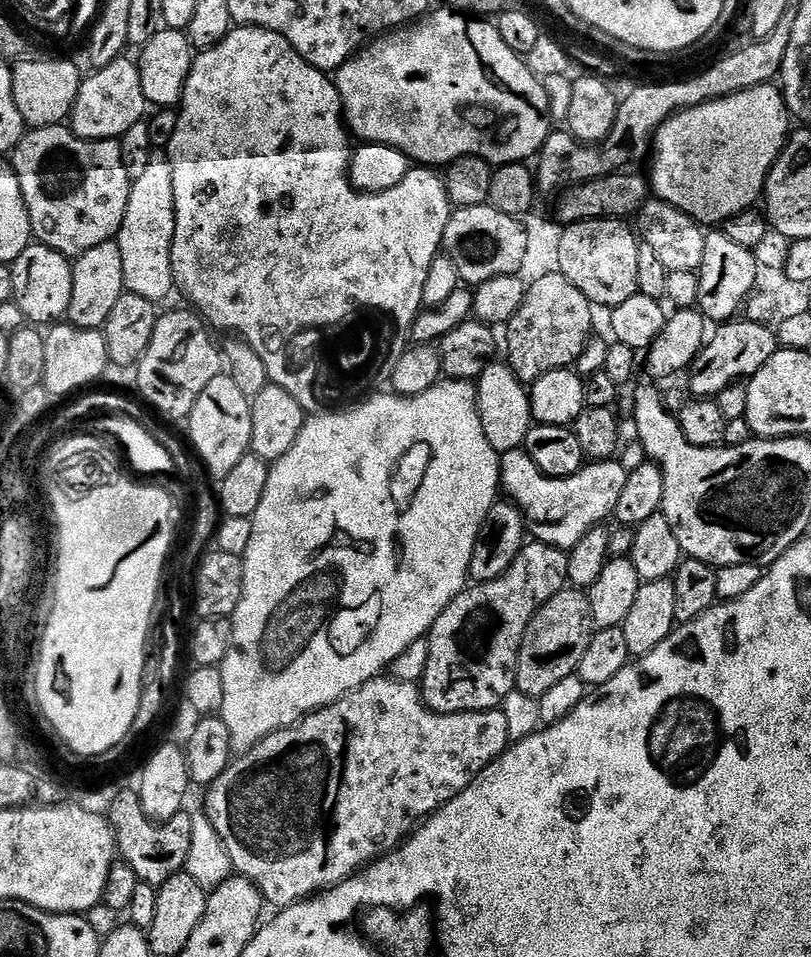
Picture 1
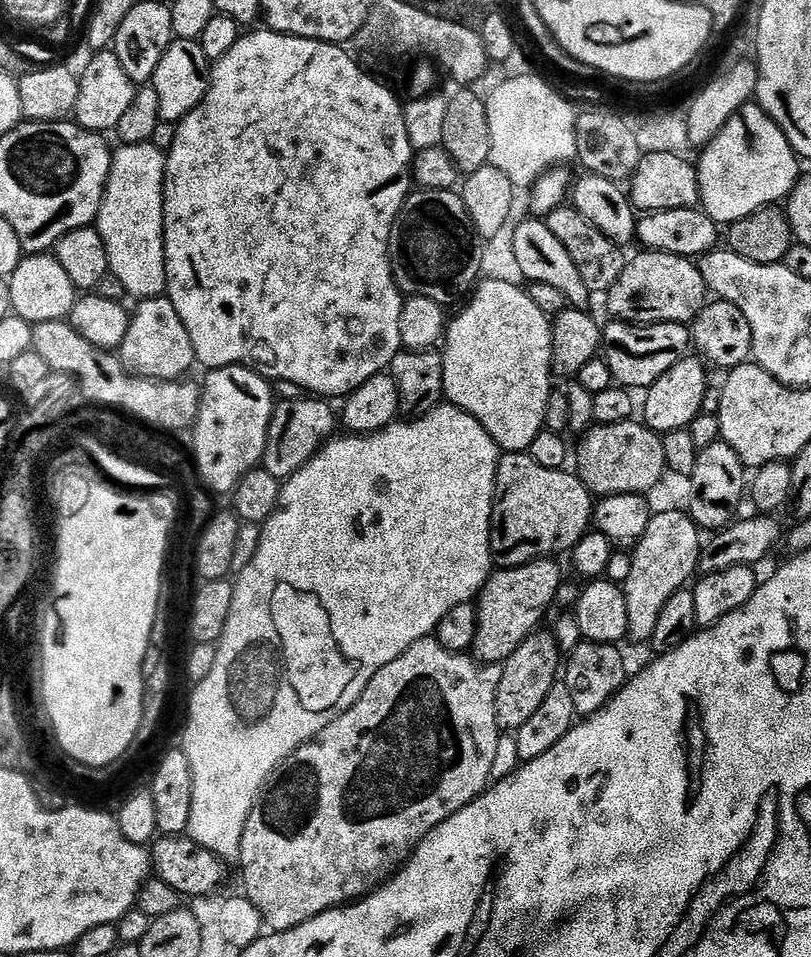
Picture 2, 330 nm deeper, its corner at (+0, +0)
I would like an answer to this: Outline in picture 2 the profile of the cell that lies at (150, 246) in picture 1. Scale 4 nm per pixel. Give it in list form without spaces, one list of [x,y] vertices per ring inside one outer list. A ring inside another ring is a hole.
[[[155,143],[124,144],[112,153],[112,169],[108,175],[108,184],[104,188],[104,197],[100,203],[100,212],[94,221],[106,246],[108,270],[122,282],[129,297],[151,300],[154,296],[165,295],[168,286],[166,258],[164,257],[164,166],[166,156],[155,148]]]

